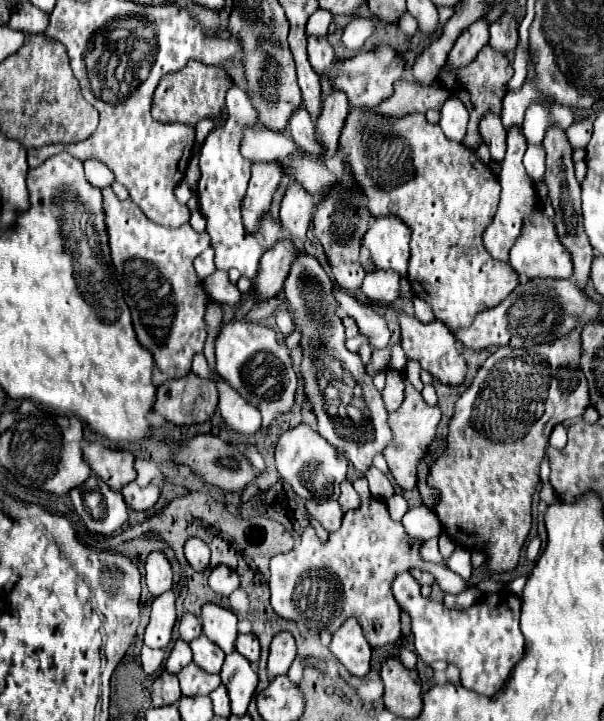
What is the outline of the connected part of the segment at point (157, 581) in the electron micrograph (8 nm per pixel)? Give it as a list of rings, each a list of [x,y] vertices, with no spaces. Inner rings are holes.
[[[152,552],[146,560],[146,584],[154,596],[160,596],[172,588],[172,568],[162,552]]]

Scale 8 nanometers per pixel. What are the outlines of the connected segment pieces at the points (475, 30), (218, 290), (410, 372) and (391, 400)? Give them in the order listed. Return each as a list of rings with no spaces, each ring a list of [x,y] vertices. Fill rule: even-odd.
[[[478,20],[478,24],[466,28],[466,32],[462,32],[462,36],[456,40],[454,48],[448,54],[446,68],[456,70],[468,66],[486,44],[488,44],[488,24],[486,20]]]
[[[216,270],[208,278],[204,278],[204,288],[206,288],[206,292],[210,292],[210,298],[214,302],[238,304],[238,300],[240,300],[240,292],[238,292],[236,284],[232,284],[228,280],[228,274],[222,270]]]
[[[408,362],[406,364],[406,368],[404,368],[404,372],[406,372],[406,376],[412,380],[412,384],[414,386],[418,386],[418,388],[422,388],[424,384],[422,384],[422,380],[420,380],[420,372],[422,372],[422,368],[420,368],[420,364],[418,362]]]
[[[388,370],[386,388],[382,390],[382,398],[386,404],[386,410],[396,410],[402,404],[404,396],[404,376],[398,370]]]

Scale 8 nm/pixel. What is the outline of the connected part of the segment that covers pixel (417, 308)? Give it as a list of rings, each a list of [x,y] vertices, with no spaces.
[[[416,296],[412,298],[412,302],[414,302],[414,316],[416,316],[420,322],[432,322],[432,320],[434,320],[432,308],[430,308],[426,302],[418,300]]]

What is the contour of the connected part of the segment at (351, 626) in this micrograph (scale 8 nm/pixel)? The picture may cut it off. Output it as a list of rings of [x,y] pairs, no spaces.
[[[350,618],[346,624],[342,624],[342,628],[338,628],[338,632],[332,636],[330,650],[354,676],[362,678],[370,672],[372,648],[366,644],[358,620]]]

